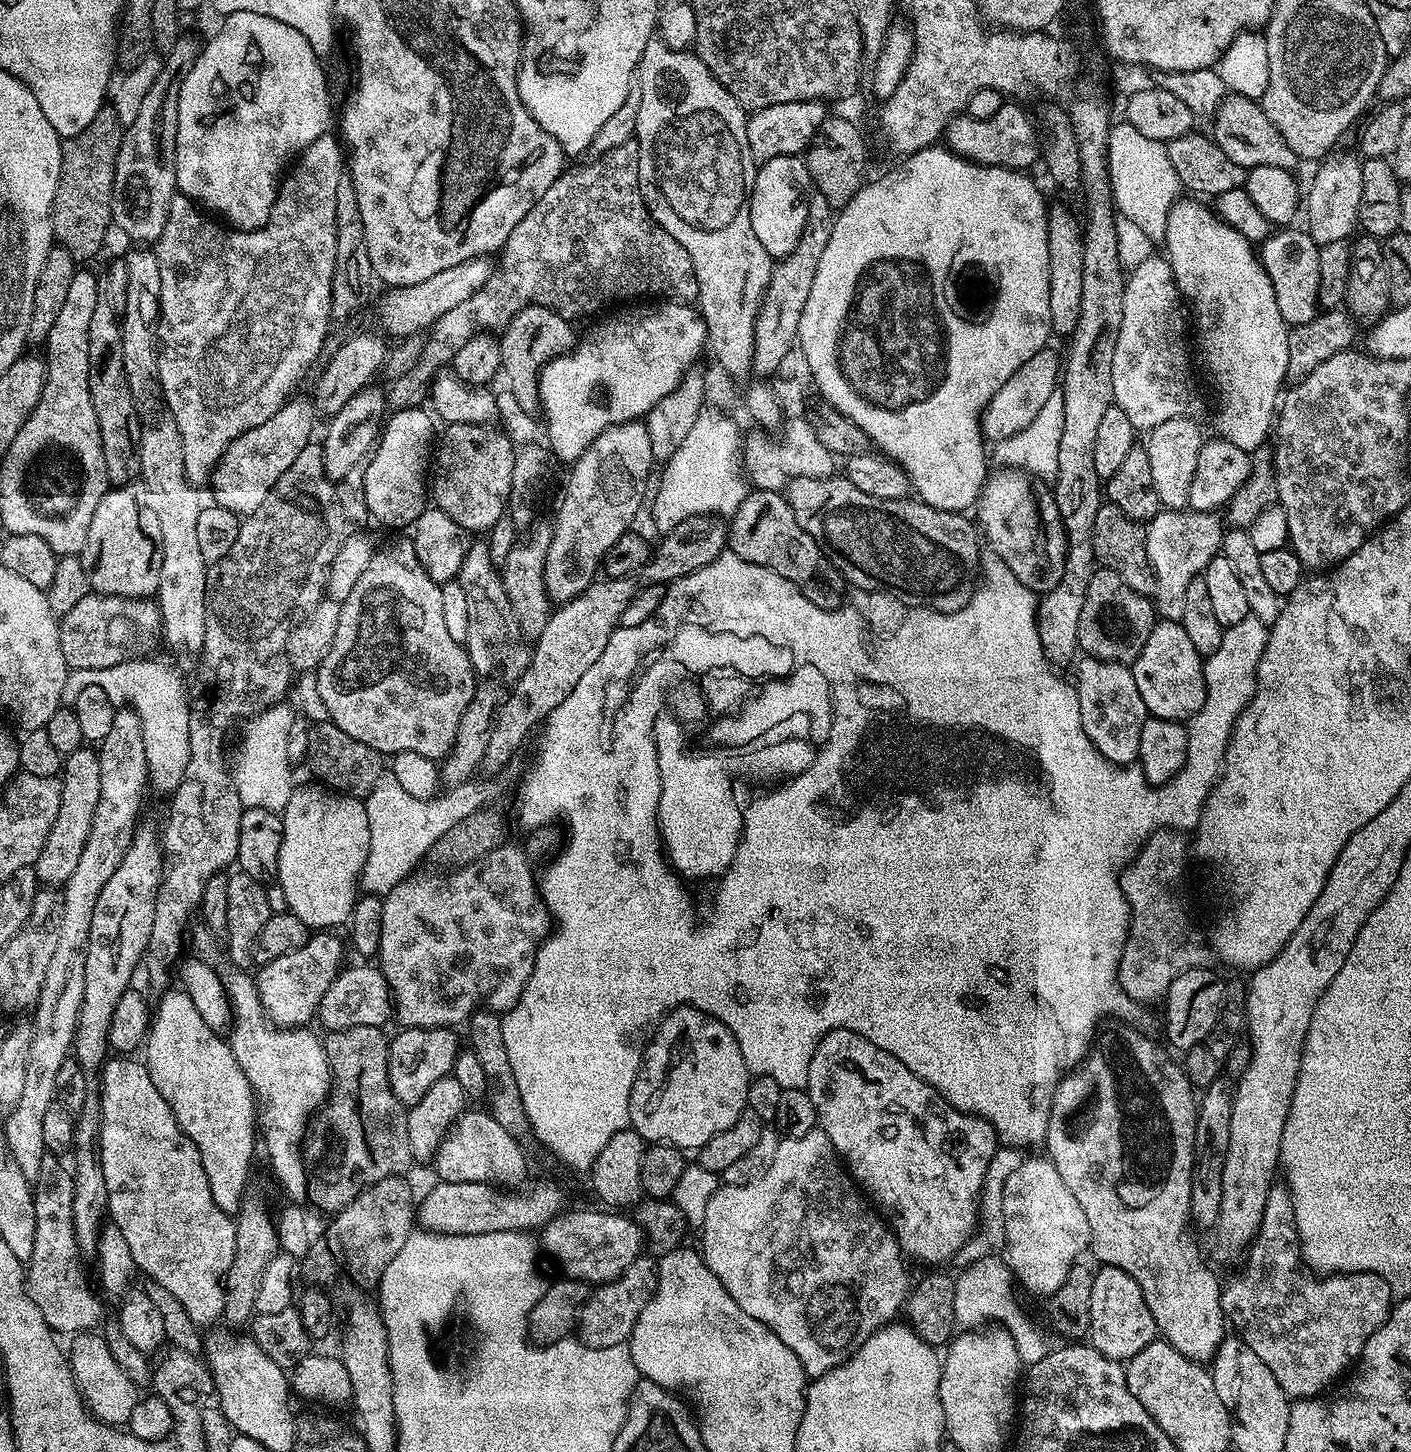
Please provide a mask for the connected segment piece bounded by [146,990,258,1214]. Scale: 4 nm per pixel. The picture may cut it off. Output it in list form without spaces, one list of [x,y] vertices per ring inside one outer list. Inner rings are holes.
[[[183,990],[165,991],[160,1005],[155,1005],[152,1023],[146,1041],[146,1063],[148,1073],[158,1086],[158,1094],[166,1098],[178,1126],[188,1135],[190,1142],[202,1158],[202,1170],[210,1182],[210,1194],[222,1206],[224,1212],[239,1213],[240,1205],[245,1199],[244,1187],[248,1184],[248,1171],[252,1168],[252,1155],[258,1152],[258,1105],[252,1094],[252,1087],[234,1058],[231,1043],[221,1033],[206,1026],[202,1017],[194,1008],[190,995]]]

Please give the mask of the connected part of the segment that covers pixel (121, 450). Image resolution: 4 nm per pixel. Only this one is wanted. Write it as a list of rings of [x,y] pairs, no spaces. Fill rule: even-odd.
[[[104,282],[98,283],[98,302],[90,317],[90,402],[94,402],[94,415],[98,417],[98,434],[102,438],[102,458],[106,462],[107,478],[111,487],[135,483],[140,476],[140,434],[142,417],[136,411],[136,399],[126,378],[126,366],[122,363],[121,315],[116,313]]]

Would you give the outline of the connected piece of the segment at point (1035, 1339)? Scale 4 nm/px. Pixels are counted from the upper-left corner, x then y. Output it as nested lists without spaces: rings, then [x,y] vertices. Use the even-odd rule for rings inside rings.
[[[988,1256],[984,1260],[967,1265],[961,1271],[964,1273],[955,1277],[954,1318],[956,1323],[964,1330],[979,1330],[995,1322],[1004,1327],[1014,1338],[1021,1365],[1031,1366],[1042,1362],[1042,1358],[1050,1351],[1049,1345],[1044,1345],[1042,1333],[1024,1332],[1024,1316],[1018,1309],[1012,1308],[1013,1281],[1007,1275],[1006,1277],[996,1276],[996,1262],[998,1262],[996,1256]]]

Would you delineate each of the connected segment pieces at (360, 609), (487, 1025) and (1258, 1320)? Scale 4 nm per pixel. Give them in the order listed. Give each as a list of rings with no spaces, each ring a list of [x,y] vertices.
[[[404,538],[397,544],[390,545],[385,552],[377,551],[372,557],[370,566],[366,566],[366,574],[358,578],[354,590],[350,590],[350,594],[346,594],[346,598],[339,601],[338,630],[334,630],[334,642],[330,642],[330,650],[326,650],[326,658],[322,658],[322,662],[314,670],[318,682],[318,695],[322,698],[322,706],[326,706],[328,720],[336,724],[338,730],[350,734],[350,738],[358,738],[358,742],[366,742],[366,746],[370,746],[378,753],[409,752],[422,754],[422,758],[430,758],[437,762],[443,761],[456,741],[458,722],[462,722],[462,714],[466,714],[466,706],[470,706],[476,693],[478,674],[472,669],[468,651],[464,649],[463,644],[450,638],[449,631],[446,630],[440,587],[441,585],[434,582],[434,578],[430,578],[430,574],[426,574],[426,570],[422,570],[422,562],[418,562],[418,554],[414,550],[411,539]]]
[[[477,1010],[468,1017],[467,1028],[467,1047],[478,1054],[478,1062],[486,1073],[483,1099],[488,1100],[487,1107],[495,1120],[505,1128],[506,1134],[510,1134],[515,1140],[523,1141],[524,1135],[529,1135],[530,1129],[522,1096],[518,1094],[518,1082],[514,1082],[514,1070],[510,1067],[510,1057],[506,1054],[506,1042],[502,1039],[502,1019],[491,1010]]]
[[[1273,1186],[1270,1190],[1262,1222],[1256,1237],[1248,1245],[1244,1258],[1244,1269],[1237,1276],[1225,1279],[1220,1290],[1220,1301],[1227,1323],[1240,1327],[1240,1339],[1246,1342],[1246,1346],[1250,1346],[1250,1350],[1254,1350],[1254,1354],[1258,1354],[1258,1358],[1262,1358],[1262,1362],[1266,1362],[1266,1366],[1270,1366],[1270,1374],[1278,1378],[1278,1386],[1282,1386],[1282,1390],[1293,1401],[1310,1400],[1327,1393],[1324,1391],[1360,1359],[1360,1352],[1366,1346],[1370,1334],[1374,1334],[1374,1330],[1386,1322],[1394,1307],[1390,1286],[1373,1272],[1317,1275],[1300,1251],[1300,1235],[1296,1232],[1292,1195],[1284,1186]]]

